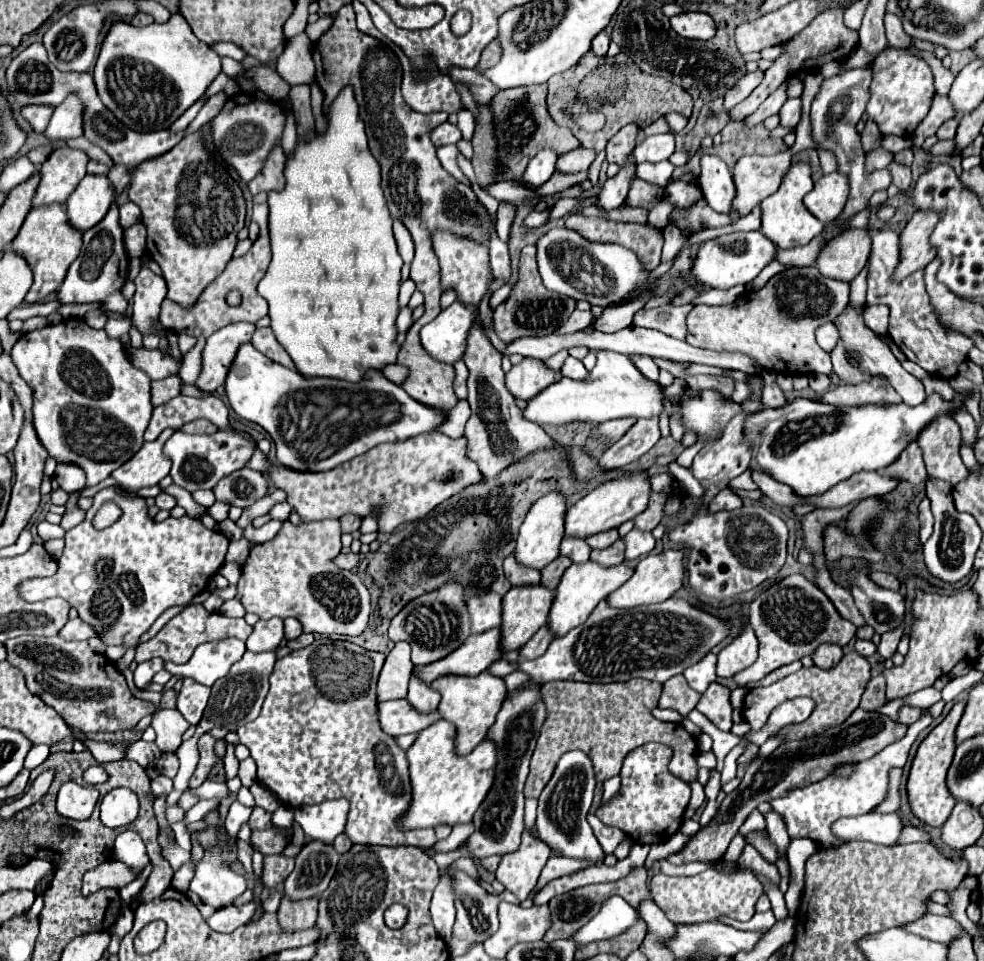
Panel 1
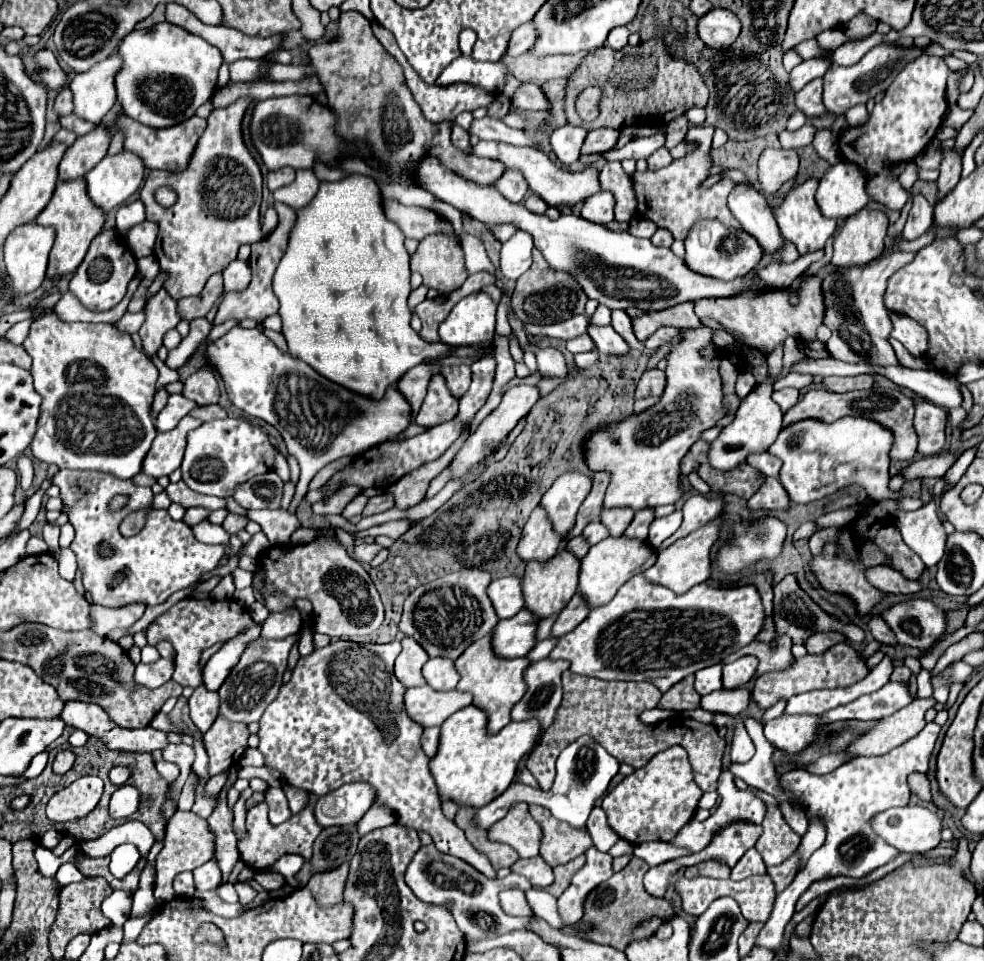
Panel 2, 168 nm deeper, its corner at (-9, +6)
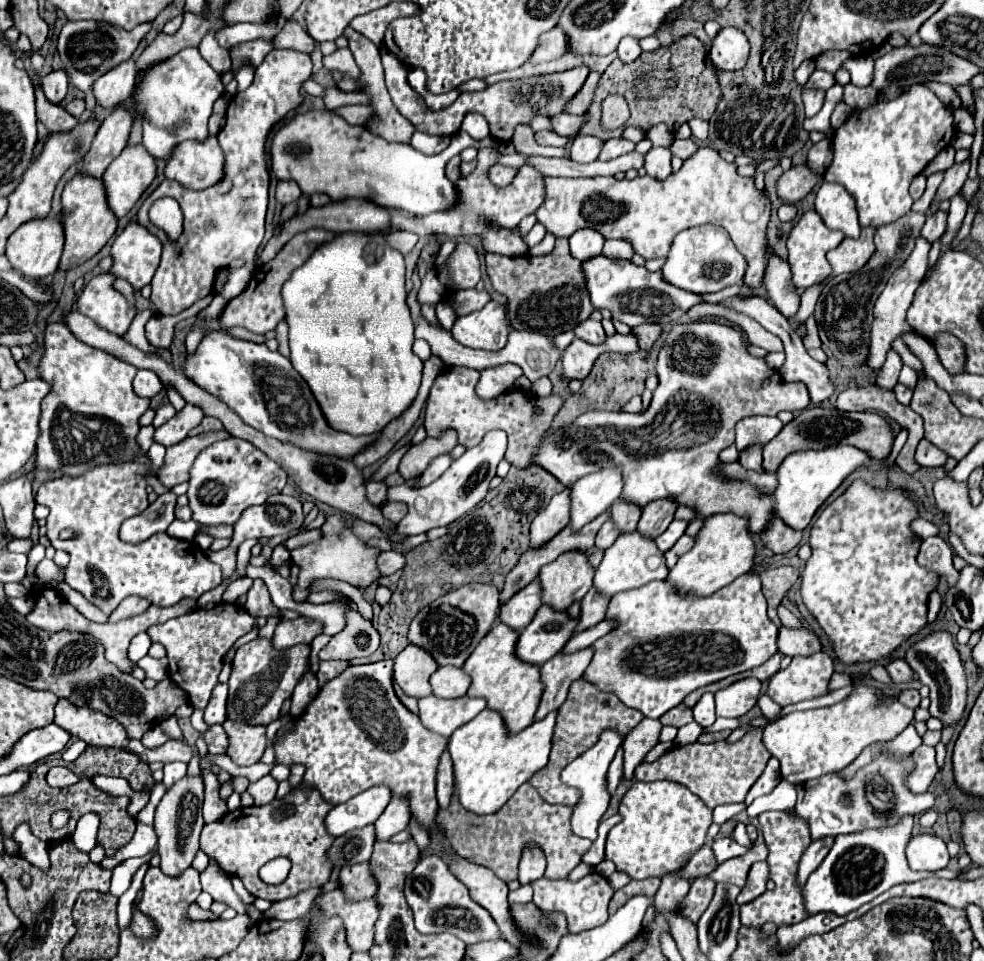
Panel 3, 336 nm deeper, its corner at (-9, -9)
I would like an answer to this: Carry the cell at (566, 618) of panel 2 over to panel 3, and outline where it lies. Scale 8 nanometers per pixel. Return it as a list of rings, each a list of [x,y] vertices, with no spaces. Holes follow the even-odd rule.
[[[590,588],[580,602],[580,618],[578,618],[578,628],[574,630],[574,634],[580,634],[586,628],[592,628],[598,622],[602,622],[606,608],[608,608],[608,598],[598,594],[594,588]]]

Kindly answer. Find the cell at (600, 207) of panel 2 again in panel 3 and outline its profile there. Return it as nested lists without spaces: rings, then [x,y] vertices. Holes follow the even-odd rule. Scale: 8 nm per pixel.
[[[580,228],[570,236],[570,252],[580,262],[588,260],[590,256],[598,256],[604,248],[604,236],[600,232],[594,232],[592,228]]]

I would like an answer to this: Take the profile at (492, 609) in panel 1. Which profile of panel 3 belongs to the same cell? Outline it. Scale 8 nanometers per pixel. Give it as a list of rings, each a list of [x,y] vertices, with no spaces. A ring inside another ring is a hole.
[[[530,582],[526,588],[518,590],[518,594],[514,594],[510,600],[502,602],[500,606],[500,622],[514,628],[516,632],[520,632],[522,628],[526,628],[532,620],[532,616],[536,614],[536,610],[540,608],[540,584]]]

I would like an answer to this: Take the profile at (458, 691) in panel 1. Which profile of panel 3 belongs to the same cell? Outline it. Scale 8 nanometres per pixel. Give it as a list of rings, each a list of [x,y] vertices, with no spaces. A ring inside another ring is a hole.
[[[496,624],[488,632],[486,640],[478,644],[478,648],[462,666],[462,670],[472,678],[468,696],[484,698],[488,708],[502,716],[508,728],[508,734],[516,734],[532,722],[540,702],[540,694],[542,694],[542,682],[538,672],[540,668],[534,664],[524,664],[514,656],[516,640],[518,640],[518,632],[514,632],[512,628],[506,628],[504,624]]]

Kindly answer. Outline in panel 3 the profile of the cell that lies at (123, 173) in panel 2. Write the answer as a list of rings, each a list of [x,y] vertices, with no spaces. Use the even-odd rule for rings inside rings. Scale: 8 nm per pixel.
[[[142,144],[124,148],[102,176],[106,202],[114,216],[126,216],[154,178],[156,162],[146,152],[146,148]]]

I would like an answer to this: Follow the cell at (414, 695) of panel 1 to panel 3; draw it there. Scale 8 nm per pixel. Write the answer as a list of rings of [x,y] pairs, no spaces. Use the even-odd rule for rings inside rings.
[[[442,666],[430,676],[430,684],[434,696],[438,698],[460,698],[466,694],[470,686],[470,678],[464,674],[462,668]]]

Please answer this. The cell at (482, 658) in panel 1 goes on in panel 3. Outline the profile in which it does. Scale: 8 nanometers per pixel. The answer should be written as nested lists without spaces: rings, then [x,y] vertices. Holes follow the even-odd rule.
[[[540,606],[530,626],[518,634],[516,656],[534,666],[542,666],[546,660],[556,656],[574,632],[576,620],[568,618],[566,612],[556,612],[550,606]]]

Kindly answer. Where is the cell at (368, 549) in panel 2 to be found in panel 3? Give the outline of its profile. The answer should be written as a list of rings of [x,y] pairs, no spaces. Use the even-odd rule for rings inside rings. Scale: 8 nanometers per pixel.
[[[390,550],[390,552],[382,552],[378,556],[378,570],[382,572],[382,576],[390,576],[394,572],[398,572],[404,566],[404,556]]]

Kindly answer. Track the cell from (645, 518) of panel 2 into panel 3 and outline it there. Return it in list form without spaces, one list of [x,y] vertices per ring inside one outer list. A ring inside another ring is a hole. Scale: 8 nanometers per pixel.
[[[654,500],[642,510],[642,518],[638,522],[638,532],[644,534],[646,538],[658,538],[668,524],[674,520],[678,504],[674,500]]]

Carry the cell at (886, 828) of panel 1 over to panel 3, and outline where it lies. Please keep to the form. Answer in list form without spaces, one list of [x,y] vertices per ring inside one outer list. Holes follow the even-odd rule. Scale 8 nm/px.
[[[934,834],[912,836],[906,844],[906,858],[912,870],[940,870],[950,860],[946,842]]]

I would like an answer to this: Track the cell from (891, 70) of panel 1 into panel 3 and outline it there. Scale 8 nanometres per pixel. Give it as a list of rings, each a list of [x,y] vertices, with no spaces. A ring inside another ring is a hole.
[[[912,84],[898,98],[878,102],[868,110],[854,110],[832,138],[834,160],[824,180],[842,184],[858,204],[860,226],[880,228],[910,212],[910,182],[954,138],[952,110],[924,84]]]

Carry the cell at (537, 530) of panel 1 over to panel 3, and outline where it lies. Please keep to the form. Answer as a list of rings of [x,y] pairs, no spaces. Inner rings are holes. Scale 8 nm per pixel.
[[[602,470],[580,478],[570,490],[570,528],[582,528],[612,506],[622,492],[620,470]]]

